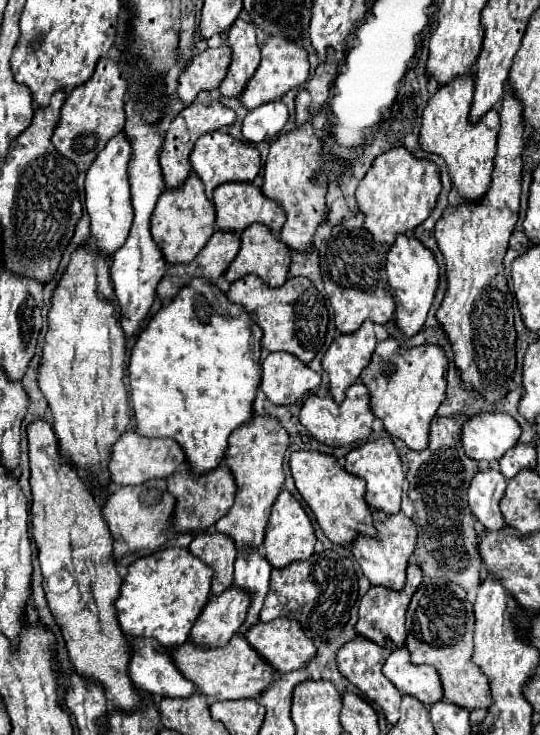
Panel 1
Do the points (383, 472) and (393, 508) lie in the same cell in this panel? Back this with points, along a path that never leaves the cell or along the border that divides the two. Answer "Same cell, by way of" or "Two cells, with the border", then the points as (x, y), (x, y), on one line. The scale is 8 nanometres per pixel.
Same cell, by way of (391, 490)

